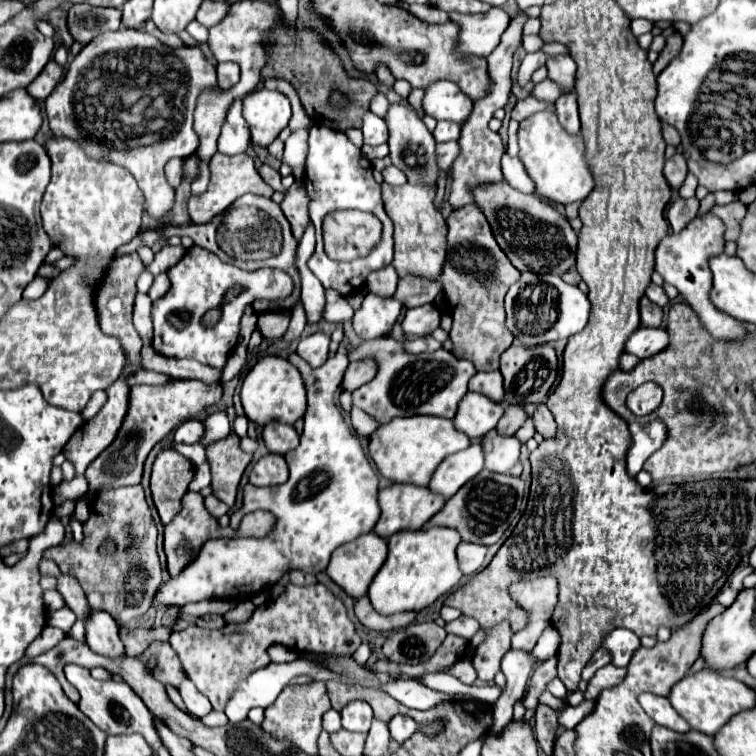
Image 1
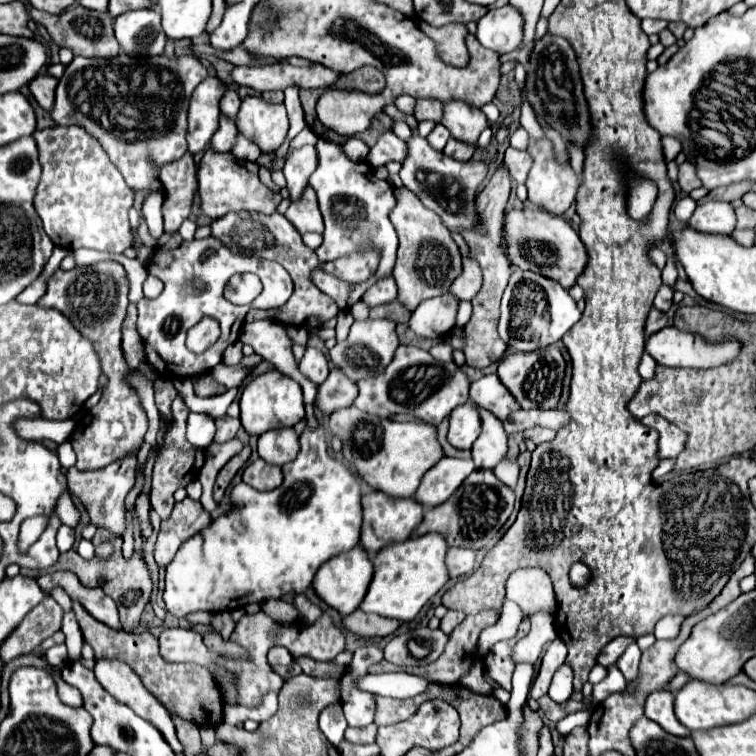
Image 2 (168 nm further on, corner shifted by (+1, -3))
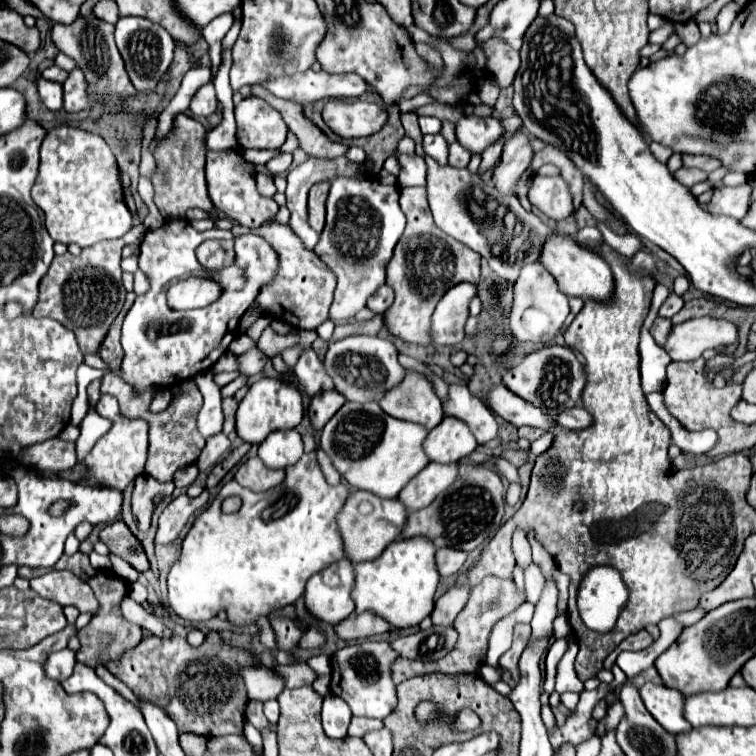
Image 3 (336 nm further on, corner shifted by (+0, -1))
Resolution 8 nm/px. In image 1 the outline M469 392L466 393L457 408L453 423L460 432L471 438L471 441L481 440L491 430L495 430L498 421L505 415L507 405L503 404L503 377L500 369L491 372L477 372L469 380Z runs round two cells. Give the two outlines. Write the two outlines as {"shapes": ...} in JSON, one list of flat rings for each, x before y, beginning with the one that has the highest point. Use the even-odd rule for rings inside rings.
{"shapes":[[[500,369,491,372,477,372,469,380,469,391,483,392,495,402,502,401,504,397,503,377]],[[469,391,460,401,453,423,472,442,481,440,488,432,495,430,506,408,502,401,495,402,483,392]]]}

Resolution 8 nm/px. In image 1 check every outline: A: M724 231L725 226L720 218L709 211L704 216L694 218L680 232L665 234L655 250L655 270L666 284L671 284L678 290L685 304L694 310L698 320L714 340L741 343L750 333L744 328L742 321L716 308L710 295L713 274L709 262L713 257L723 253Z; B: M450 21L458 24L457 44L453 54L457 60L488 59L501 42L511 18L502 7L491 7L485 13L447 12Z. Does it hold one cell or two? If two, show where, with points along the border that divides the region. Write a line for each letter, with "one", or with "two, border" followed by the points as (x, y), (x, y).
A: one
B: one

